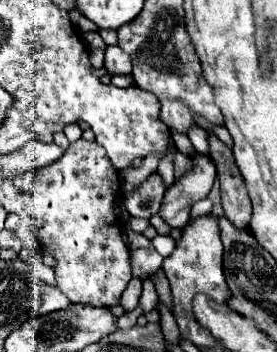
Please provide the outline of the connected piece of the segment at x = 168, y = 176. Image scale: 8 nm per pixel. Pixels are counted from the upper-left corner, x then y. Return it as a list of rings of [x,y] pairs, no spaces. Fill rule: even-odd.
[[[169,151],[167,155],[162,160],[160,160],[157,168],[157,172],[163,178],[164,184],[167,188],[173,185],[175,181],[173,164],[174,153],[176,153],[176,151]]]

